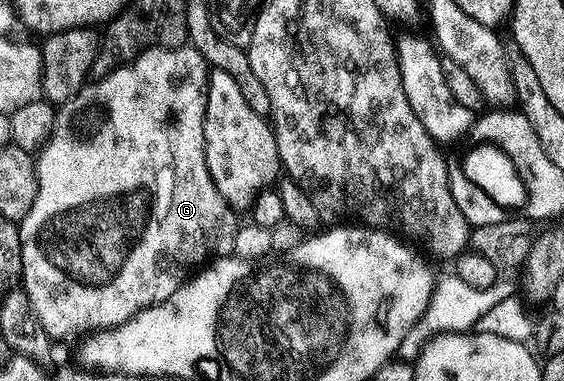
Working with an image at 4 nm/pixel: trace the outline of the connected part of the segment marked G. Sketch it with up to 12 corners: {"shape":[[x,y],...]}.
{"shape":[[147,48],[58,105],[17,224],[52,341],[234,253],[209,65]]}

